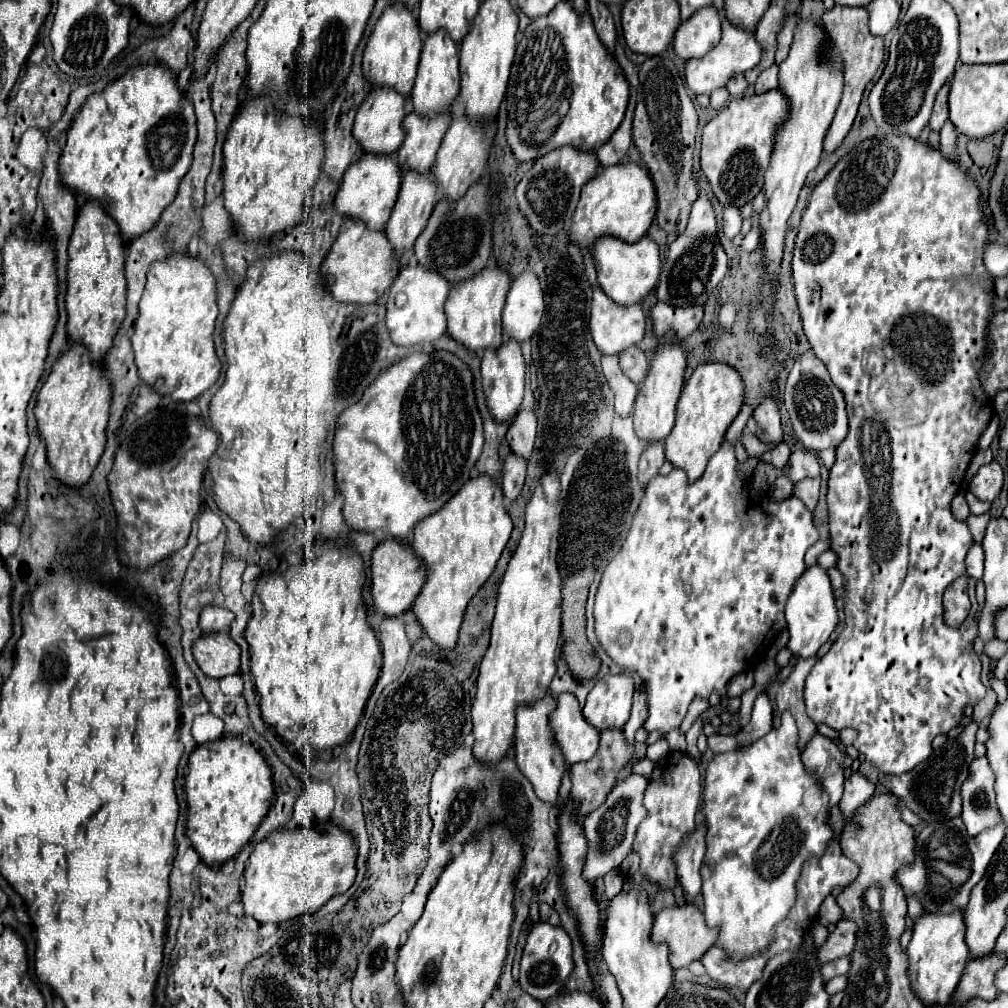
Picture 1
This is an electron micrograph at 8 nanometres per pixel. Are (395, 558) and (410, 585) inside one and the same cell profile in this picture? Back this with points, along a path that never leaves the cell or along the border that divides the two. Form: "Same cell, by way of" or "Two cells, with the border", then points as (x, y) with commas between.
Same cell, by way of (401, 576)

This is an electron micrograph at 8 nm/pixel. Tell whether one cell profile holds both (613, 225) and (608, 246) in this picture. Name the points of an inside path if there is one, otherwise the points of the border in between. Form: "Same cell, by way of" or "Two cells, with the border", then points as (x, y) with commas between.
Two cells, with the border (592, 249), (594, 243), (602, 237), (616, 237), (616, 239), (621, 239), (628, 243), (637, 243), (642, 237), (647, 236)

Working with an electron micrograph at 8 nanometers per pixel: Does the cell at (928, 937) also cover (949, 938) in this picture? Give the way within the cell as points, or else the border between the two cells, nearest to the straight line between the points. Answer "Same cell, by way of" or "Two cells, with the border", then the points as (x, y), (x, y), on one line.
Same cell, by way of (938, 937)

